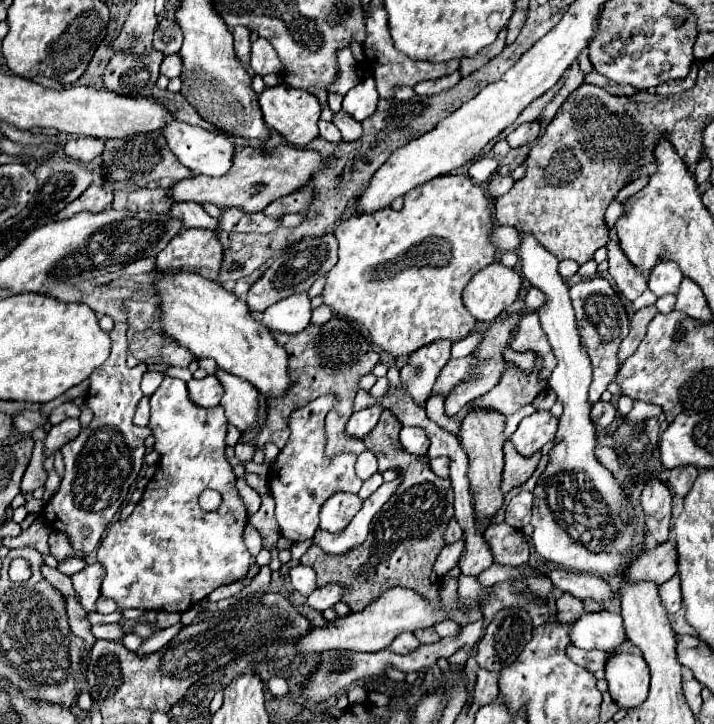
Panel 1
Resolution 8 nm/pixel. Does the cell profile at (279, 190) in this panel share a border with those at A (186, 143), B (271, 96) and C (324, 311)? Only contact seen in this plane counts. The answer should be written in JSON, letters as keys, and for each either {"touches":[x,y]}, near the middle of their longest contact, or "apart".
{"A":{"touches":[224,173]},"B":{"touches":[296,147]},"C":"apart"}

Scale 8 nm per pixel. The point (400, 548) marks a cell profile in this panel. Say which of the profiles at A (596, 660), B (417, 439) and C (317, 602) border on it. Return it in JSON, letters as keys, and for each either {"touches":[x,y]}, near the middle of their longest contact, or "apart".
{"A":"apart","B":{"touches":[405,449]},"C":{"touches":[334,582]}}

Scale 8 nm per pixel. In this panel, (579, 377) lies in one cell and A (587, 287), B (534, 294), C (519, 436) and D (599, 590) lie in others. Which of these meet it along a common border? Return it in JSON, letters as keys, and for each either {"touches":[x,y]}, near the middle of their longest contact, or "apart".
{"A":{"touches":[583,346]},"B":{"touches":[543,295]},"C":{"touches":[556,429]},"D":{"touches":[580,572]}}

